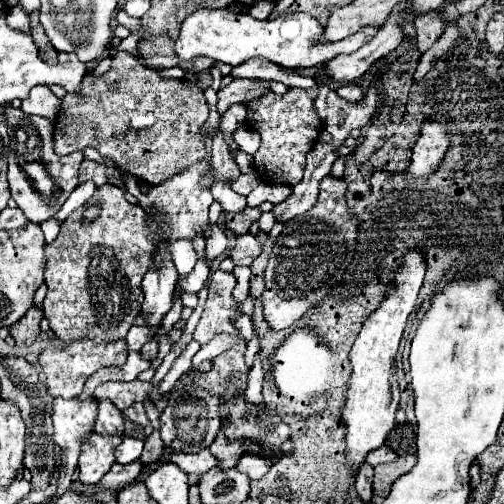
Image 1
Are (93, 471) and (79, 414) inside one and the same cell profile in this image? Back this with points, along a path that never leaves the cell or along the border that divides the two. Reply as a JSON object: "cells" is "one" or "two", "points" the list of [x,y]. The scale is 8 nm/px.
{"cells":"two","points":[[77,468],[77,459],[81,454],[82,444],[85,444],[95,431]]}

